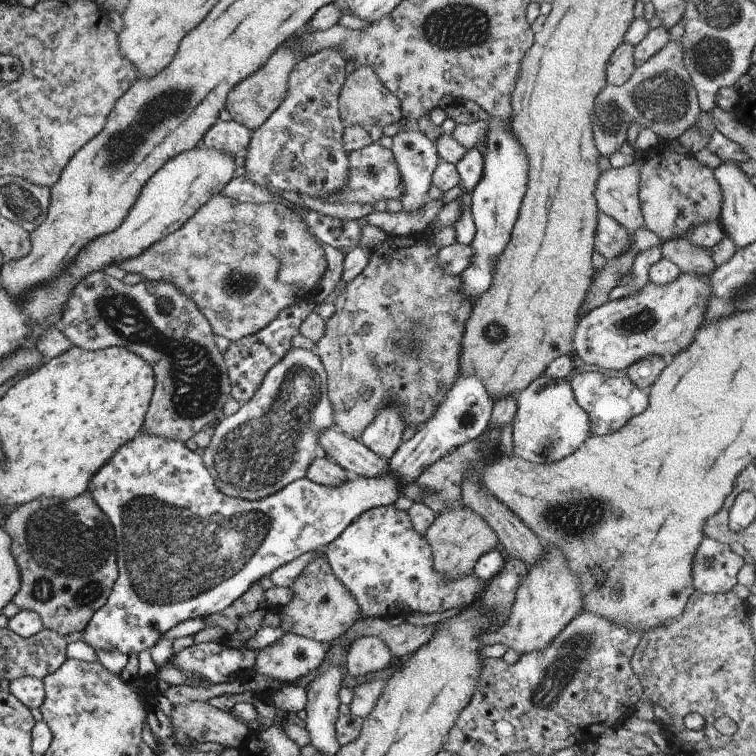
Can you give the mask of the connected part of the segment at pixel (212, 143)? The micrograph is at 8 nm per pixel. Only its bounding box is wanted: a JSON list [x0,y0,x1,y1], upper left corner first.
[199,119,249,157]

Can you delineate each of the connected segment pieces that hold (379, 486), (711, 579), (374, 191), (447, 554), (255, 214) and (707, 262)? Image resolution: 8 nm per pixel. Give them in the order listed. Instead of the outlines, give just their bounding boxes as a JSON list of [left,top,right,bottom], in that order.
[[81,375,492,656],[691,536,742,594],[335,142,403,204],[422,503,499,580],[116,194,326,342],[660,238,716,276]]

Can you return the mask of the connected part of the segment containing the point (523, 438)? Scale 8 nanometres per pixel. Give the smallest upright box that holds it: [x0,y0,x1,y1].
[511,379,590,464]

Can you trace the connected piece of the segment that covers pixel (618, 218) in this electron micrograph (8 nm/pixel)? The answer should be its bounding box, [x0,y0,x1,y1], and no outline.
[593,152,644,234]

